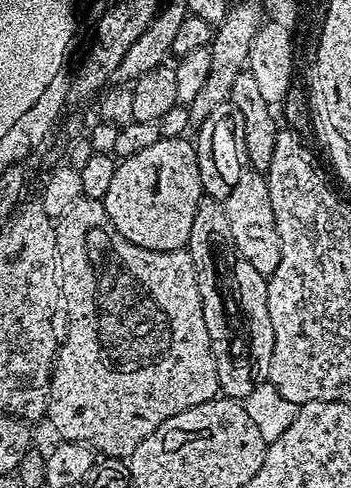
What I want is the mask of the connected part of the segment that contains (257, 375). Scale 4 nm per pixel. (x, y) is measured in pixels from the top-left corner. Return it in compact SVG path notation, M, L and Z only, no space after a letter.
M202 197L195 209L195 221L191 221L191 237L187 244L189 256L195 261L195 273L199 281L199 297L203 301L203 321L207 321L211 349L219 373L220 394L227 399L243 401L263 382L271 369L271 357L275 349L275 329L271 329L271 313L267 313L267 279L245 260L233 245L231 225L227 221L227 209L220 199Z

